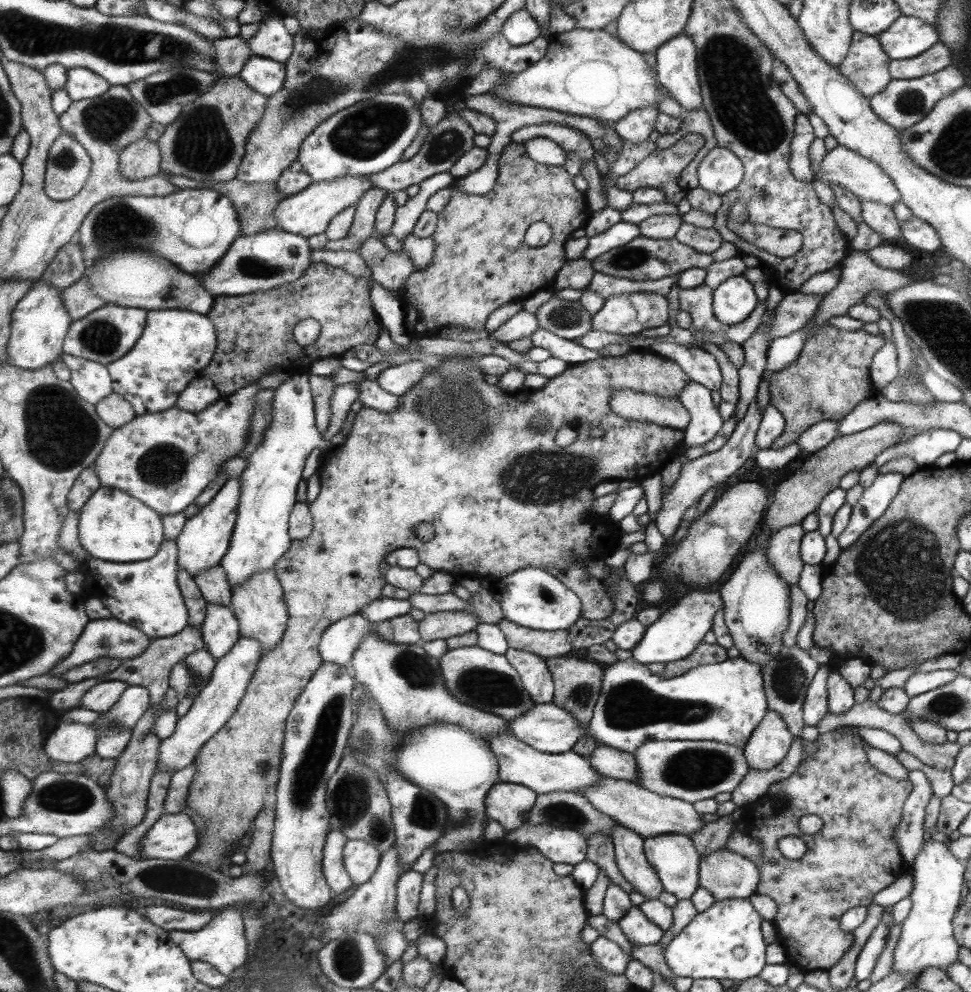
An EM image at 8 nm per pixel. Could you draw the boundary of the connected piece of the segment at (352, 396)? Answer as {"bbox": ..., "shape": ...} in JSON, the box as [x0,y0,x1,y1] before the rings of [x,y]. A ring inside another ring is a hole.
{"bbox":[321,371,359,441],"shape":[[[356,371],[353,374],[355,374],[355,380],[337,385],[331,395],[331,418],[325,434],[321,435],[323,440],[328,441],[331,436],[339,432],[345,415],[350,411],[350,405],[359,398],[359,374]]]}

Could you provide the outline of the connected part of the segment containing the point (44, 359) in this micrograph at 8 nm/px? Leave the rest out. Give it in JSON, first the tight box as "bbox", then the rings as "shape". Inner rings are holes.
{"bbox":[8,280,73,370],"shape":[[[39,280],[15,308],[12,314],[12,338],[9,341],[8,357],[13,366],[27,370],[47,367],[64,354],[64,342],[73,324],[72,316],[63,301],[64,288]]]}

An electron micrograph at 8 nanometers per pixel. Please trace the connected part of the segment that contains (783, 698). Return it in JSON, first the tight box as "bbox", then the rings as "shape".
{"bbox":[760,646,819,740],"shape":[[[797,646],[782,647],[780,655],[773,657],[765,664],[761,664],[760,671],[763,673],[764,693],[767,697],[768,710],[776,712],[780,716],[792,736],[792,740],[799,736],[801,728],[804,726],[802,702],[807,687],[818,668],[819,664],[810,658],[808,652],[799,649]]]}

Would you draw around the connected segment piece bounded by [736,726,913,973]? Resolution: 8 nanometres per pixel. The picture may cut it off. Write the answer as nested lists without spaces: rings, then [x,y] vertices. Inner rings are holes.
[[[853,727],[819,733],[815,739],[816,752],[803,758],[787,778],[777,783],[777,795],[765,793],[757,801],[742,805],[736,813],[745,824],[744,833],[757,839],[762,846],[757,850],[762,865],[758,870],[760,875],[755,892],[775,902],[777,912],[771,921],[777,930],[777,939],[787,953],[787,963],[804,973],[827,971],[837,964],[853,942],[850,932],[839,930],[839,916],[849,908],[871,904],[874,894],[907,872],[894,841],[894,832],[901,822],[904,802],[913,793],[913,786],[907,778],[895,780],[871,766],[860,738],[852,732]],[[804,814],[821,818],[822,828],[817,833],[804,835],[799,831],[797,823]],[[784,836],[796,836],[805,843],[807,850],[799,860],[786,859],[779,852],[777,843]]]

